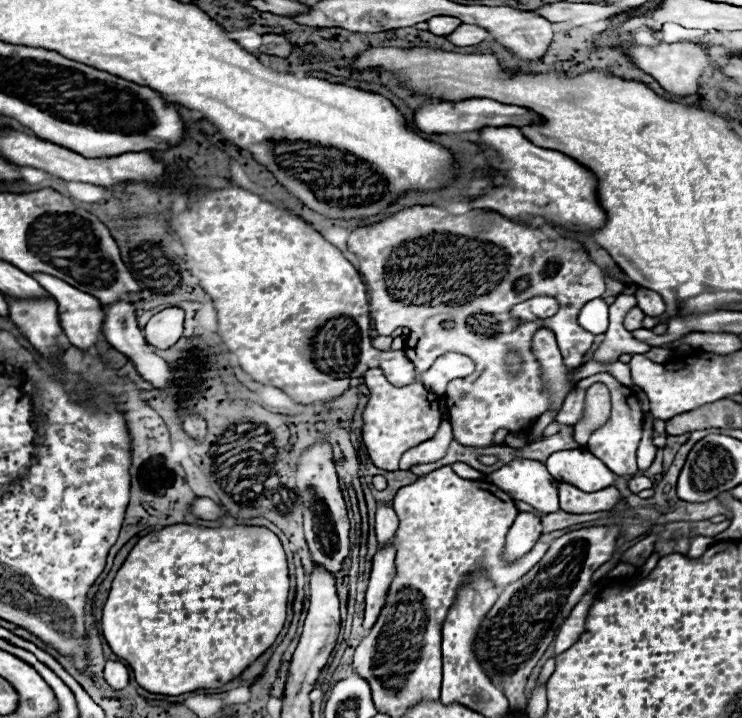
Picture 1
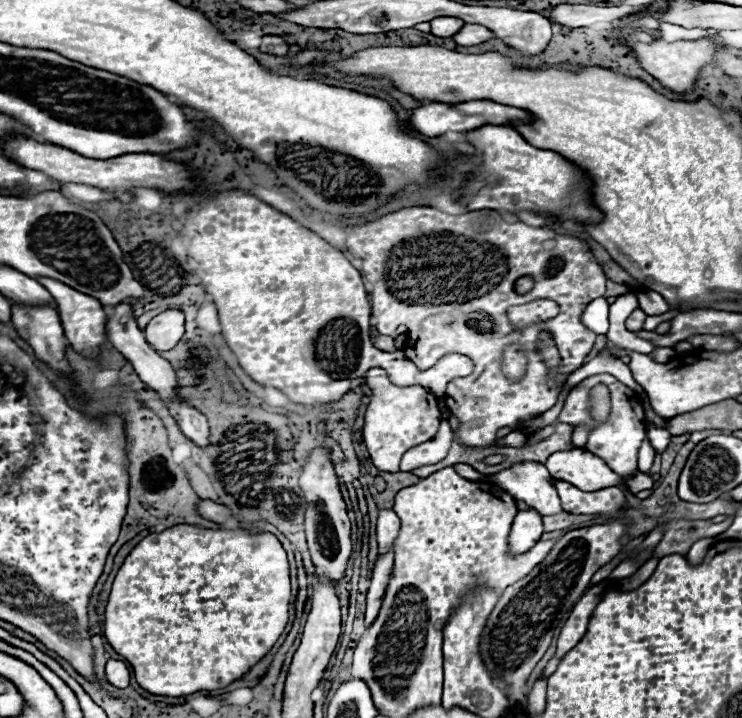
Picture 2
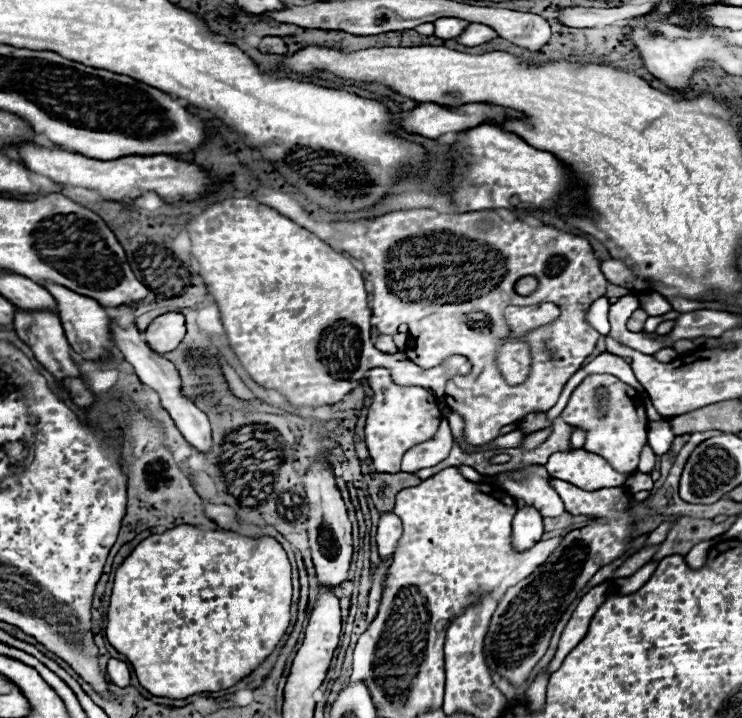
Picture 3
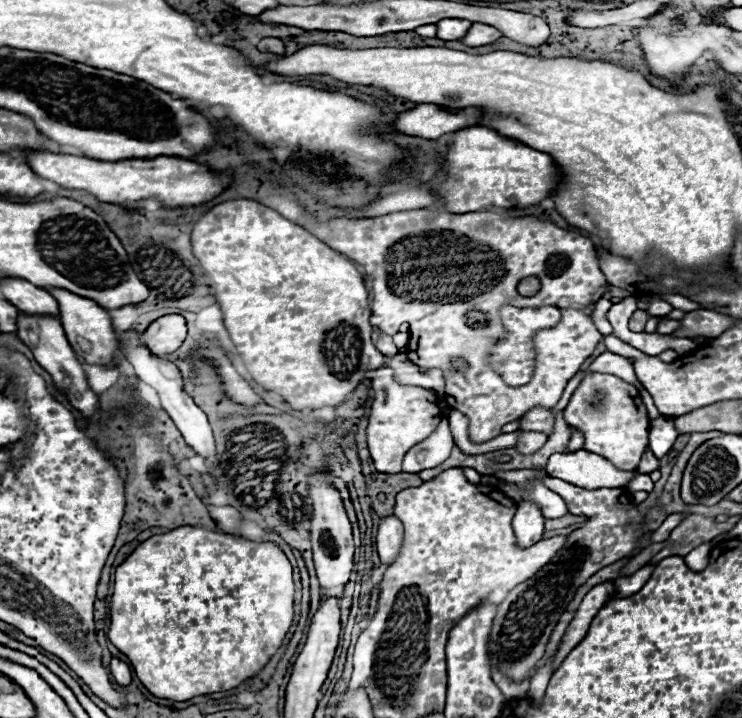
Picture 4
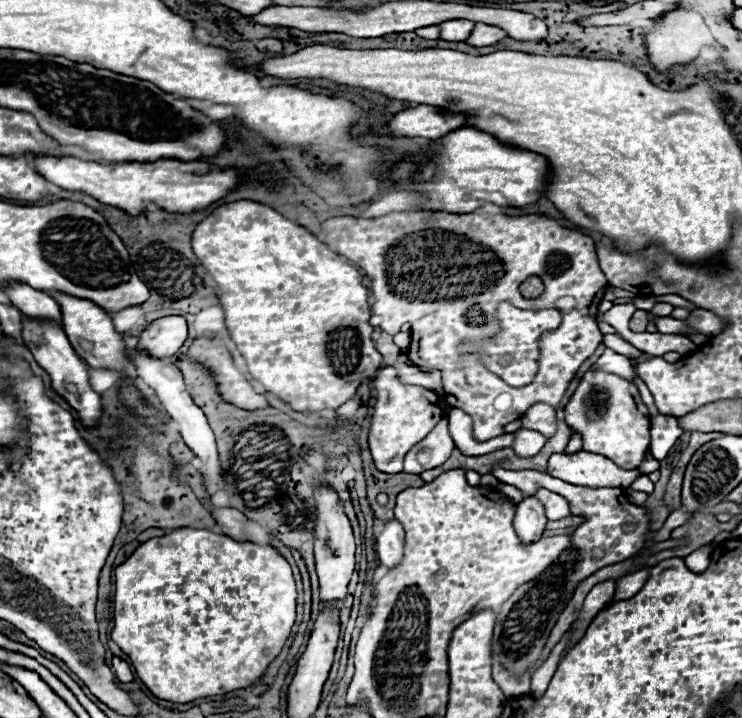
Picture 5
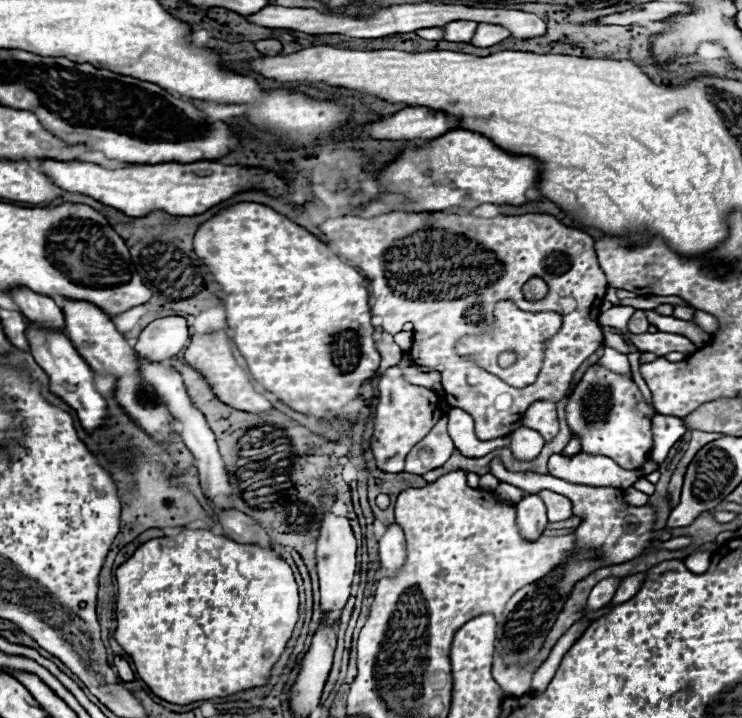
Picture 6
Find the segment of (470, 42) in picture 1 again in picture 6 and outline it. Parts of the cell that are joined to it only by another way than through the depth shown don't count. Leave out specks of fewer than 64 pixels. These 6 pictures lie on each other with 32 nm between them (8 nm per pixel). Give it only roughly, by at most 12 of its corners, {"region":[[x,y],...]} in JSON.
{"region":[[478,24],[472,44],[494,46],[512,34],[498,24]]}

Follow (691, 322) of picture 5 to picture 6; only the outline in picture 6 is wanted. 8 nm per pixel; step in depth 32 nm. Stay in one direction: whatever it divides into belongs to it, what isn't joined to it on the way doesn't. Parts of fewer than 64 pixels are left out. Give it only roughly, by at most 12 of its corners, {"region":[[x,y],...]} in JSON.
{"region":[[700,310],[692,322],[704,328],[708,334],[718,330],[718,322],[712,314]]}

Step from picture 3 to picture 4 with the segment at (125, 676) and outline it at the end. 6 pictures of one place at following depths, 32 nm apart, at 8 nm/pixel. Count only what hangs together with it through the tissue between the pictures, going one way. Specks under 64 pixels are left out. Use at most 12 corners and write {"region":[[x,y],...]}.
{"region":[[112,658],[110,672],[116,684],[130,684],[132,672],[128,664]]}

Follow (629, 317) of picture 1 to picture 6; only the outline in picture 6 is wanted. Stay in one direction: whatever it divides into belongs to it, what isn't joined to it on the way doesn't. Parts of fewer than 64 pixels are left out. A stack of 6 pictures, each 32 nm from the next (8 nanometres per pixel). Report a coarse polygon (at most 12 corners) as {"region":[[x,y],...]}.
{"region":[[636,310],[630,322],[630,334],[648,332],[648,324],[644,312]]}

